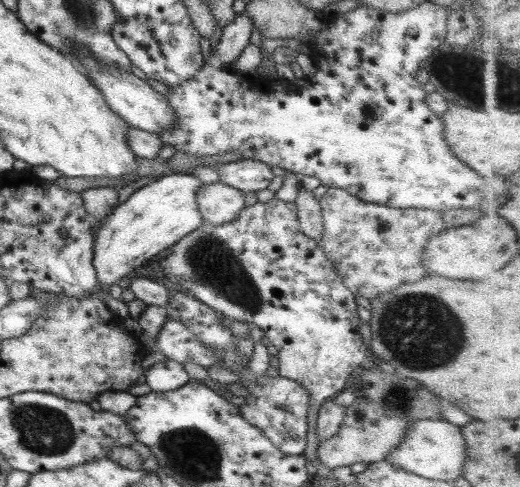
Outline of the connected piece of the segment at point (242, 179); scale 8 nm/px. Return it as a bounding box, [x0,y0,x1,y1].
[215,159,274,193]

